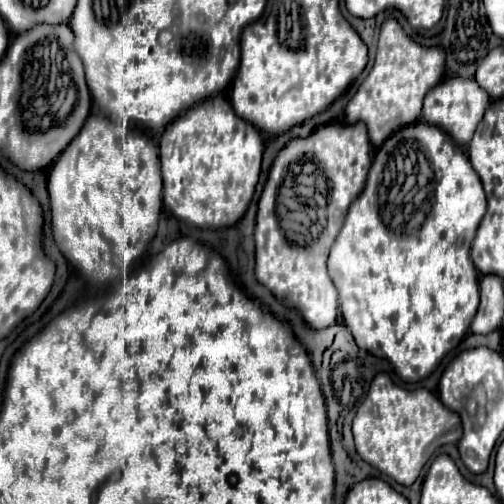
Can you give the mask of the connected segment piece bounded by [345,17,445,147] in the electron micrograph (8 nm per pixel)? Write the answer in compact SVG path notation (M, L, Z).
M395 17L385 19L379 33L379 45L375 65L367 79L359 85L359 91L345 107L347 123L363 121L369 129L371 143L379 147L393 131L415 123L421 117L425 93L443 79L445 51L441 47L423 47L415 43L397 23Z

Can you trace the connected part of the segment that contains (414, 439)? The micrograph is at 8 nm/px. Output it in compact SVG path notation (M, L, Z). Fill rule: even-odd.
M377 373L353 419L353 437L363 461L401 485L411 485L437 447L461 439L461 419L427 389L405 391L387 373Z

